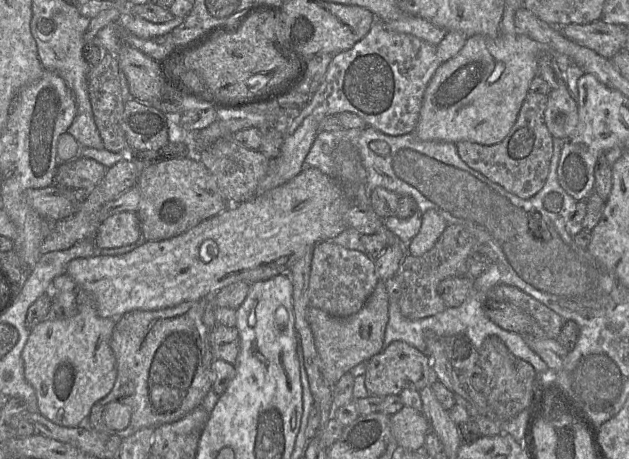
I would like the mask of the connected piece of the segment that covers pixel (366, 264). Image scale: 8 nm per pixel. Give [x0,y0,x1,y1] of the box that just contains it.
[308,241,378,317]

